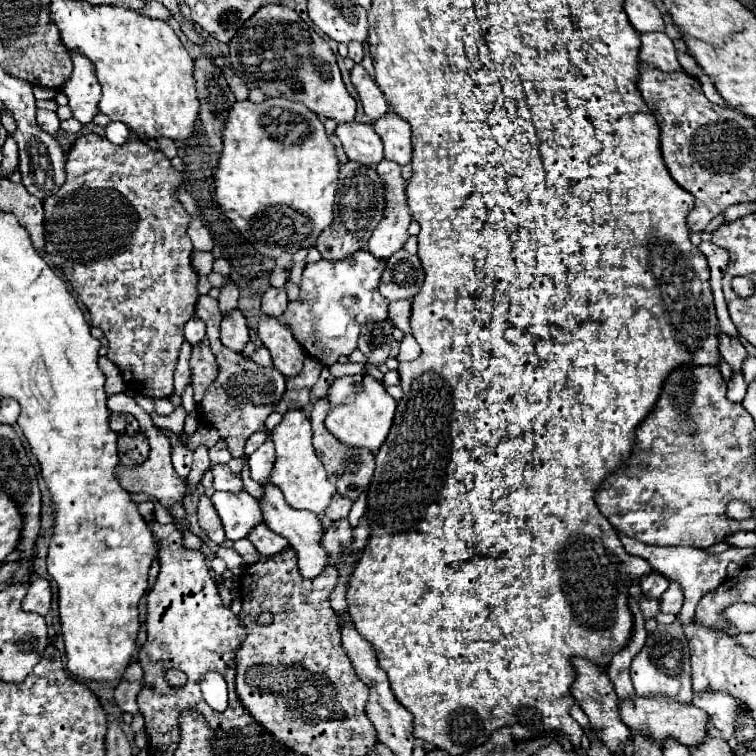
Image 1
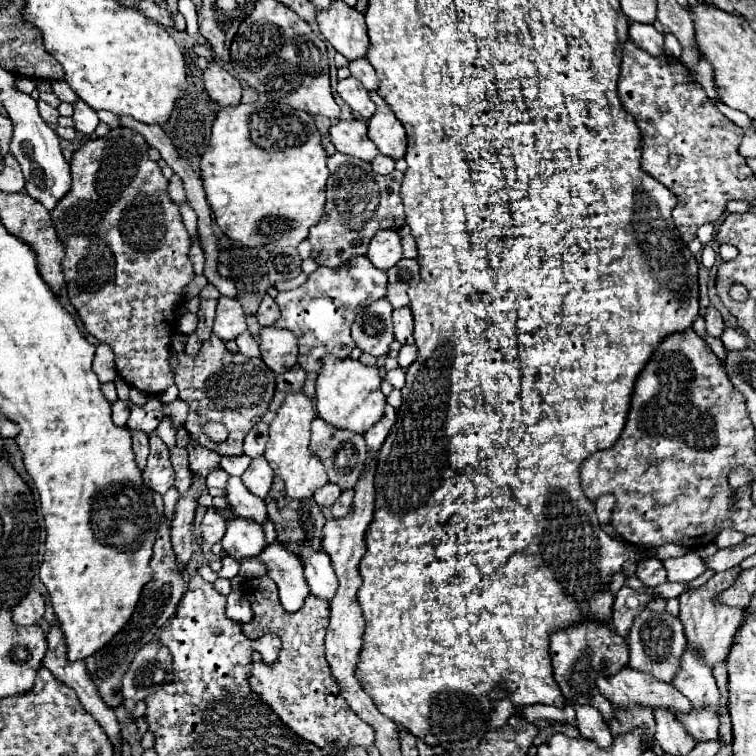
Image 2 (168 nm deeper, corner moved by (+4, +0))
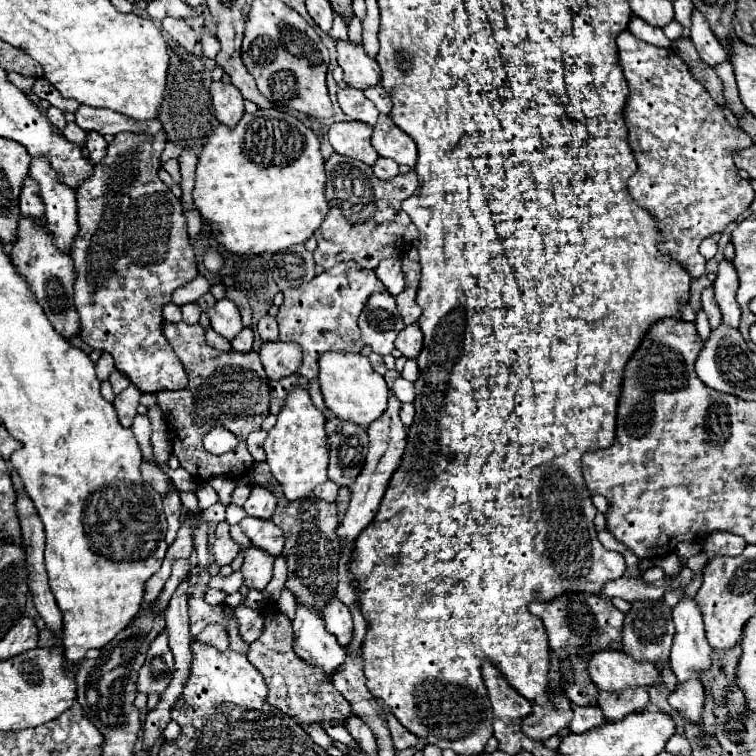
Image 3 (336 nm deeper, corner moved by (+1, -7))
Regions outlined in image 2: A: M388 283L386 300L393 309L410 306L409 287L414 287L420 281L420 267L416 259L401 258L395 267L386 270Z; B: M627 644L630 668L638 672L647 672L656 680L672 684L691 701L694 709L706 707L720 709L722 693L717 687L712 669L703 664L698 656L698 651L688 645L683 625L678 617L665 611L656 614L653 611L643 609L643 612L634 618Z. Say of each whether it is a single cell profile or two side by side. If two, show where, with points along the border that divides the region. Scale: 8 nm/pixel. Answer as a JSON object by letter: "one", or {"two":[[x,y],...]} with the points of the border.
{"A":"one","B":{"two":[[688,645],[681,656],[680,668],[672,679],[672,683]]}}

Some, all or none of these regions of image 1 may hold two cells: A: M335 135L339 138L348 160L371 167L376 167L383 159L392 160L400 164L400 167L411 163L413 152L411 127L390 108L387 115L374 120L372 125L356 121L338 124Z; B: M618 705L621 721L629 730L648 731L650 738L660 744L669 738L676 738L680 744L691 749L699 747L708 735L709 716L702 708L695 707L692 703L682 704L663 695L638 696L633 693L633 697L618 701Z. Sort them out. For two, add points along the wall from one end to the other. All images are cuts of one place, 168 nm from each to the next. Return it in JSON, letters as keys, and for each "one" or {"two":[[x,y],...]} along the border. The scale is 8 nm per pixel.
{"A":{"two":[[372,124],[382,143],[384,158]]},"B":"one"}

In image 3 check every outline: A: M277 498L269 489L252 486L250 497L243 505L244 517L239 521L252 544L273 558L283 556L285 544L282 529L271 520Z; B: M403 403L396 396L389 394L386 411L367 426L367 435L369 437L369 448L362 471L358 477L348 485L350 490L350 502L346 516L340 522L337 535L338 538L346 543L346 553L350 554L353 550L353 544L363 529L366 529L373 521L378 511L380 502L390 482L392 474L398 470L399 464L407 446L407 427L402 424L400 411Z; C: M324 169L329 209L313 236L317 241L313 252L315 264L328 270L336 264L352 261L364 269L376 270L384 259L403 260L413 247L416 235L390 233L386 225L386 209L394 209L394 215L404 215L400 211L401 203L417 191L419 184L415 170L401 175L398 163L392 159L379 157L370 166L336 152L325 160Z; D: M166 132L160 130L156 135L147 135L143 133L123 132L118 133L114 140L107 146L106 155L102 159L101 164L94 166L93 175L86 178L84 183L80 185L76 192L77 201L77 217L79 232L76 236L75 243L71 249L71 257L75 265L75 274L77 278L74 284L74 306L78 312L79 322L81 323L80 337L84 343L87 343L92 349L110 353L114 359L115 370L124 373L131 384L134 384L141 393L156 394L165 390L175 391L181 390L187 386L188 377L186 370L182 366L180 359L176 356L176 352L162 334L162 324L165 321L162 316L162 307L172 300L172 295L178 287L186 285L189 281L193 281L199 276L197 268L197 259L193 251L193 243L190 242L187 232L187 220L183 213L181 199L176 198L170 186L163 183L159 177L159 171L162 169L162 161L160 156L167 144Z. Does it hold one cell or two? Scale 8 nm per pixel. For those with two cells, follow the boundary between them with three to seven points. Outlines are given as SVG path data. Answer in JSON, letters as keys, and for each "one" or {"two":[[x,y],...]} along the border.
{"A":{"two":[[244,516],[254,516],[270,520]]},"B":"one","C":{"two":[[371,166],[372,171],[384,180],[398,174]]},"D":"one"}

